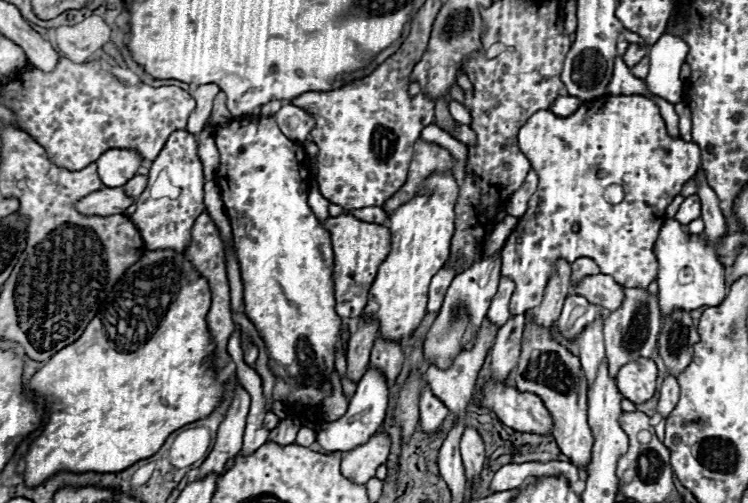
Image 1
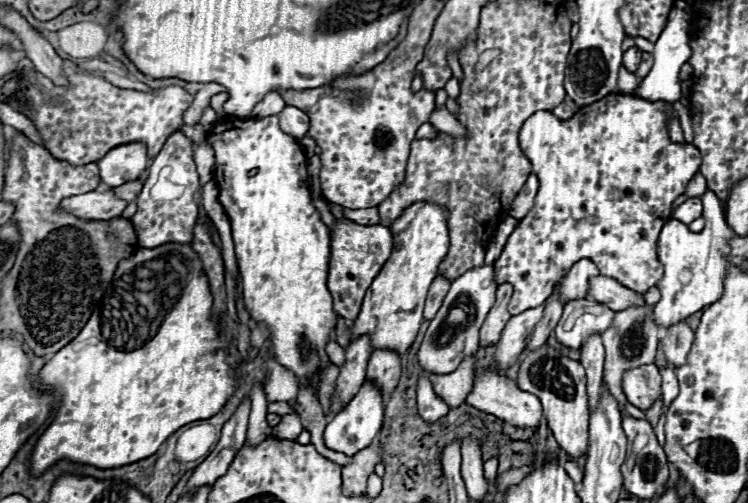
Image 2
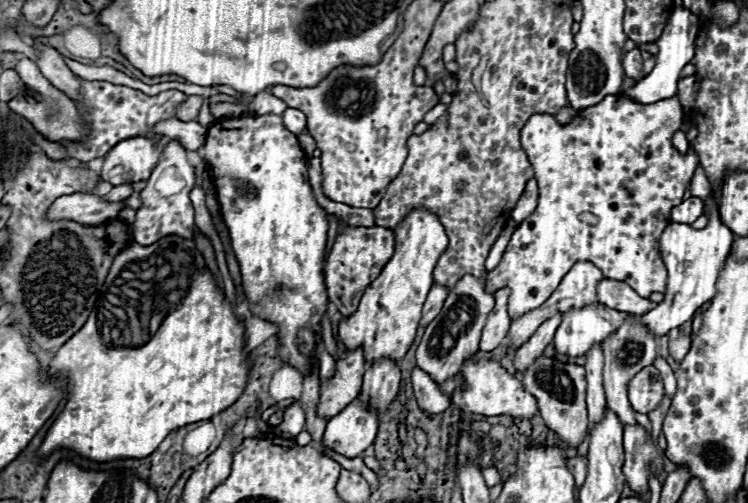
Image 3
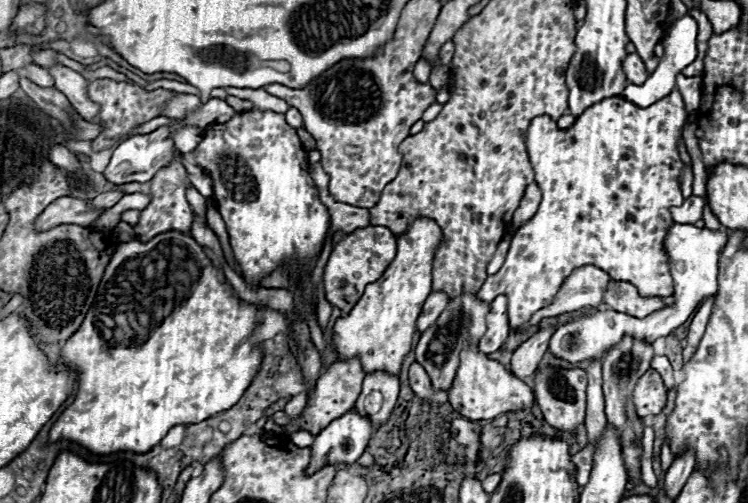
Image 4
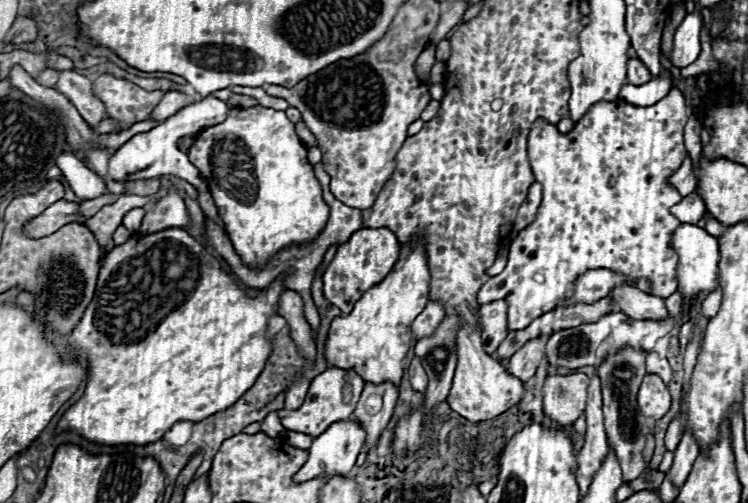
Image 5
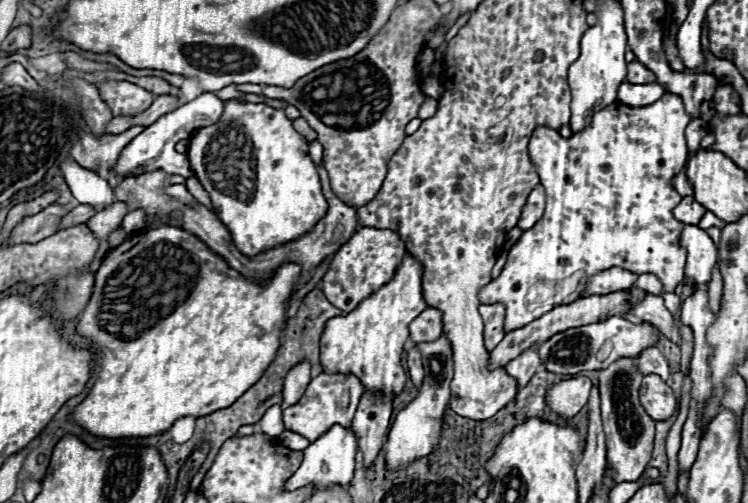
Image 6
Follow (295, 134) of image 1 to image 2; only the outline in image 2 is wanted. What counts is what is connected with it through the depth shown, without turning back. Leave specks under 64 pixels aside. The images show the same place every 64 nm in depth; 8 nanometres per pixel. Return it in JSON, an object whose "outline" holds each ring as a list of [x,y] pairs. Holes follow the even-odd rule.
{"outline":[[[286,106],[278,116],[280,116],[280,126],[286,134],[290,134],[298,140],[306,136],[308,126],[310,126],[310,118],[302,110],[298,110],[294,106]]]}

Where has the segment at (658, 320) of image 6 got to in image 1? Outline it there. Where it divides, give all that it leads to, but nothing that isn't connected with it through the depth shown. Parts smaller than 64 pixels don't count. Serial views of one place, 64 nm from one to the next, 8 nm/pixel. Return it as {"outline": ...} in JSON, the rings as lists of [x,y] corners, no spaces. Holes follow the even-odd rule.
{"outline":[[[606,274],[588,276],[574,290],[576,290],[576,294],[588,298],[588,302],[604,306],[608,310],[618,310],[624,302],[622,286],[616,284],[612,276],[606,276]]]}

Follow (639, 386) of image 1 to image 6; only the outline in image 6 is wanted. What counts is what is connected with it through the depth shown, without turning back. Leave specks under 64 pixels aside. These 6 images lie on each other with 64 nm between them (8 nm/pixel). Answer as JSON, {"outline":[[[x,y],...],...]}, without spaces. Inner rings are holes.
{"outline":[[[656,374],[644,376],[640,388],[642,388],[640,392],[642,406],[654,420],[668,420],[674,414],[676,410],[674,392],[660,376]]]}

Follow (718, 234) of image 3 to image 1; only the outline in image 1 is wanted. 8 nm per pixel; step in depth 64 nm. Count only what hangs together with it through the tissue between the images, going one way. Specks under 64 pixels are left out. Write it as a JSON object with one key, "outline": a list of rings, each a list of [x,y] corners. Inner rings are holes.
{"outline":[[[698,170],[696,178],[700,180],[698,194],[702,196],[702,220],[706,224],[704,232],[698,236],[686,234],[683,226],[675,219],[664,220],[664,226],[660,230],[660,236],[656,240],[654,252],[660,264],[658,272],[658,306],[662,318],[668,318],[674,310],[696,310],[702,306],[718,306],[726,296],[726,282],[724,282],[724,270],[726,266],[718,260],[716,244],[720,238],[728,236],[732,230],[726,224],[726,218],[718,206],[718,198],[714,190],[706,184],[704,172]]]}

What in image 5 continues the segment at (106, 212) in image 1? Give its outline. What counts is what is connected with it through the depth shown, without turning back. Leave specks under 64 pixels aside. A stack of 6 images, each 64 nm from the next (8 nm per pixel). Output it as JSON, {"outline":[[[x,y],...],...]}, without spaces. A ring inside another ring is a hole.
{"outline":[[[58,200],[52,206],[48,206],[42,214],[34,216],[32,220],[28,220],[24,224],[22,232],[28,238],[44,238],[48,234],[54,234],[60,226],[64,226],[68,222],[84,222],[84,218],[78,216],[78,204]]]}

